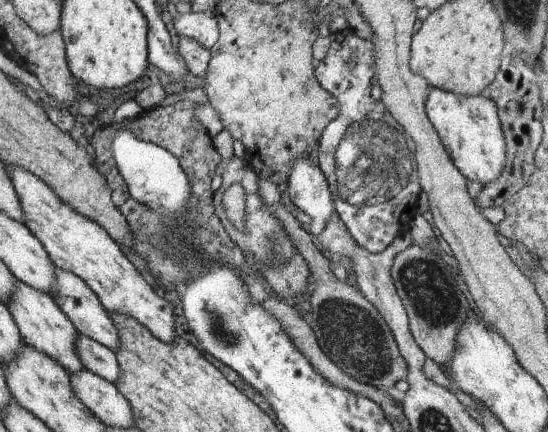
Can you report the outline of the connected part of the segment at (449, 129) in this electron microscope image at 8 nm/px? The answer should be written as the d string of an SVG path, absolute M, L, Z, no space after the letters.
M439 88L430 89L425 102L427 118L458 172L466 179L483 185L497 180L505 168L507 148L497 106L493 100L485 98L482 94L457 96L455 92L445 92Z

